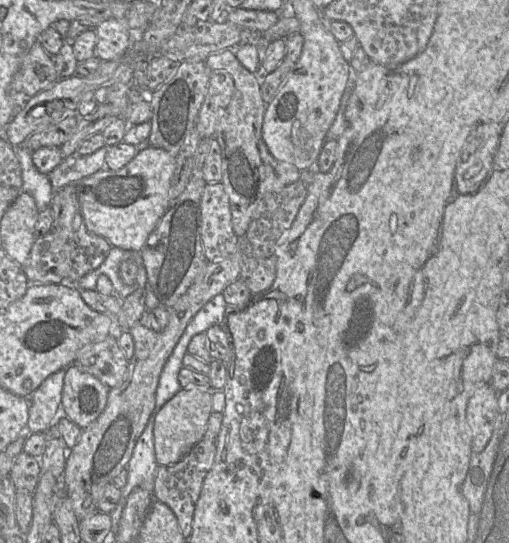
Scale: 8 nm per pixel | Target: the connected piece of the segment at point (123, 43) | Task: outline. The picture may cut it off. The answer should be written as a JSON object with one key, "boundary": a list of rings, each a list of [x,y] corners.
{"boundary":[[[108,19],[94,28],[96,34],[95,56],[101,61],[115,60],[130,47],[134,33],[121,21]]]}

